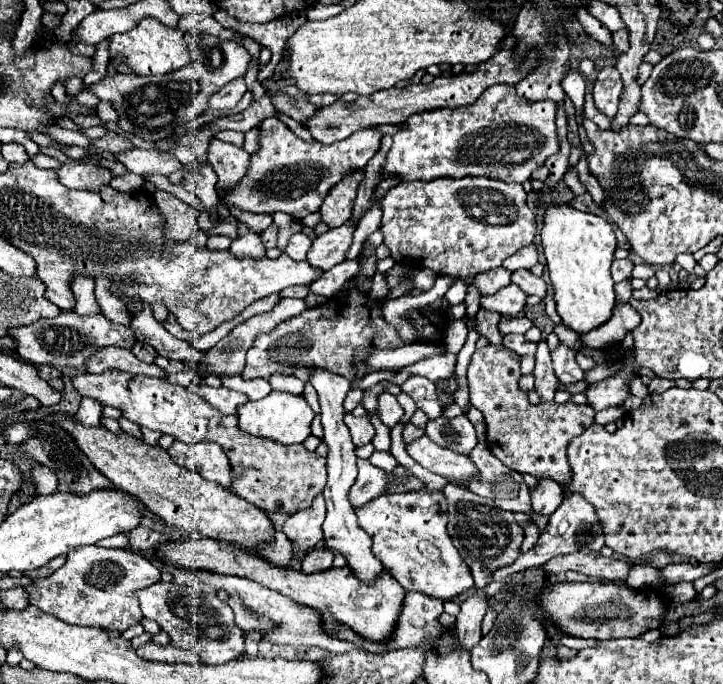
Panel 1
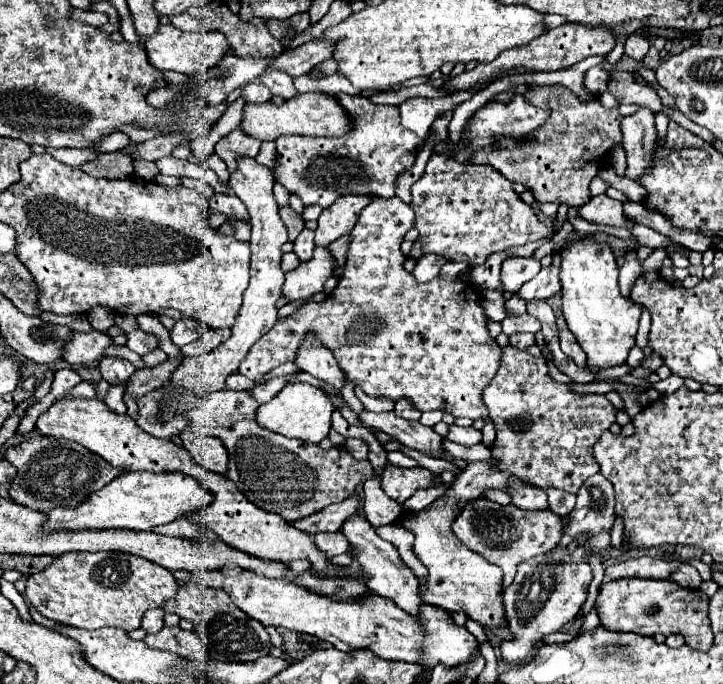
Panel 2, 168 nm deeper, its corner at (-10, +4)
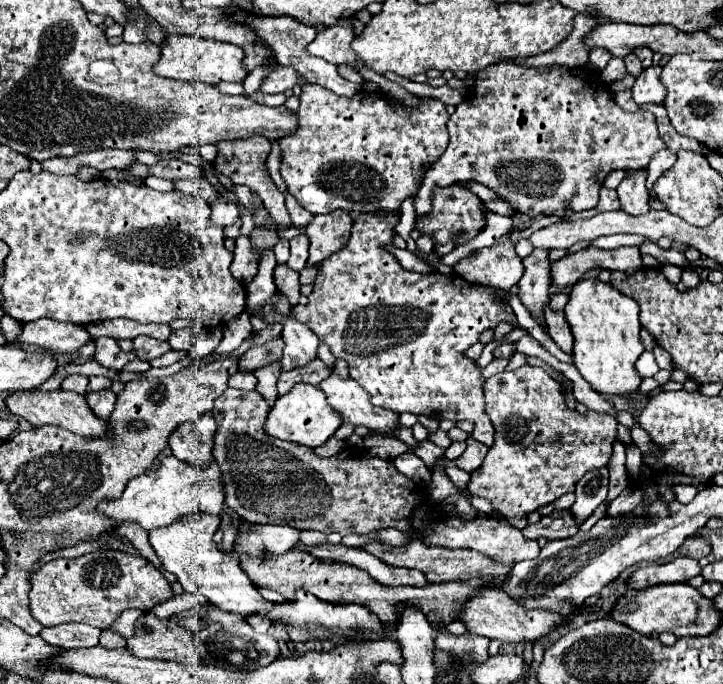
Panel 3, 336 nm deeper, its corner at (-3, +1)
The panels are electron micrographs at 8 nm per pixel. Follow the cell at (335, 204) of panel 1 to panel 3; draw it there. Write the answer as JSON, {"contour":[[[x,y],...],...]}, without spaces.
{"contour":[[[332,211],[328,215],[316,215],[306,227],[310,237],[310,265],[320,265],[326,257],[340,251],[348,243],[352,217],[348,211]]]}

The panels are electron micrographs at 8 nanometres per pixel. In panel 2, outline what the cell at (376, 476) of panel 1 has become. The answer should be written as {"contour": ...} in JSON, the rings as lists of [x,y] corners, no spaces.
{"contour":[[[359,490],[355,494],[351,494],[349,498],[345,498],[343,502],[331,504],[319,512],[315,512],[313,516],[307,516],[303,520],[293,522],[295,528],[307,532],[307,534],[317,534],[317,532],[337,532],[339,524],[343,524],[343,520],[351,514],[357,512],[361,504],[361,494]]]}

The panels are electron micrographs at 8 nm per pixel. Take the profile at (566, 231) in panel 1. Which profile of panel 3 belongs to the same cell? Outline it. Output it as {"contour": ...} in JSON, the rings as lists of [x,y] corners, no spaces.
{"contour":[[[598,279],[578,281],[570,291],[566,305],[566,319],[574,335],[574,367],[590,383],[590,387],[604,395],[634,397],[640,389],[642,377],[636,371],[636,361],[644,351],[640,339],[638,303],[622,295],[612,285]]]}

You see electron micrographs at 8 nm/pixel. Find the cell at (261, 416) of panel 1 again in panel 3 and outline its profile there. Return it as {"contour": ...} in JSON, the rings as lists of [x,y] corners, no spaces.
{"contour":[[[296,385],[290,393],[276,399],[274,407],[270,409],[268,421],[266,421],[266,431],[274,439],[292,441],[292,443],[314,449],[318,445],[324,445],[336,433],[340,425],[342,425],[342,417],[328,405],[326,395],[318,387]]]}

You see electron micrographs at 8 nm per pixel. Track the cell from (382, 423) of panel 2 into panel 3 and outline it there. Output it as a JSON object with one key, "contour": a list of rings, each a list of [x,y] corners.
{"contour":[[[330,375],[318,387],[326,393],[328,403],[334,407],[334,411],[342,415],[344,423],[364,425],[380,435],[388,435],[390,431],[398,429],[398,413],[372,405],[368,391],[364,391],[354,379]]]}

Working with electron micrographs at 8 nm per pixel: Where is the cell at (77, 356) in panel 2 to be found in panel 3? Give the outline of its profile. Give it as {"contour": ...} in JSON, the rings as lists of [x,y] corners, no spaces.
{"contour":[[[36,319],[22,325],[22,331],[16,335],[16,341],[36,345],[54,353],[76,353],[82,345],[90,341],[90,335],[82,325]]]}

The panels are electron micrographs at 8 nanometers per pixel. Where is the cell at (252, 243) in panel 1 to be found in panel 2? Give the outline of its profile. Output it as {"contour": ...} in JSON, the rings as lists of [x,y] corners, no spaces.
{"contour":[[[215,194],[211,198],[211,210],[213,212],[221,212],[225,214],[227,218],[239,218],[239,220],[245,220],[249,222],[249,214],[247,214],[247,208],[241,204],[241,200],[233,194]]]}

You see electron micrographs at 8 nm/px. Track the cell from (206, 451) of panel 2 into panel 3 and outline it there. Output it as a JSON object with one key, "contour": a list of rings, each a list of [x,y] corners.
{"contour":[[[212,411],[202,413],[194,421],[182,423],[172,431],[168,437],[168,447],[174,457],[194,463],[194,465],[208,465],[212,461],[212,447],[214,447],[214,433],[216,433],[216,419]]]}

